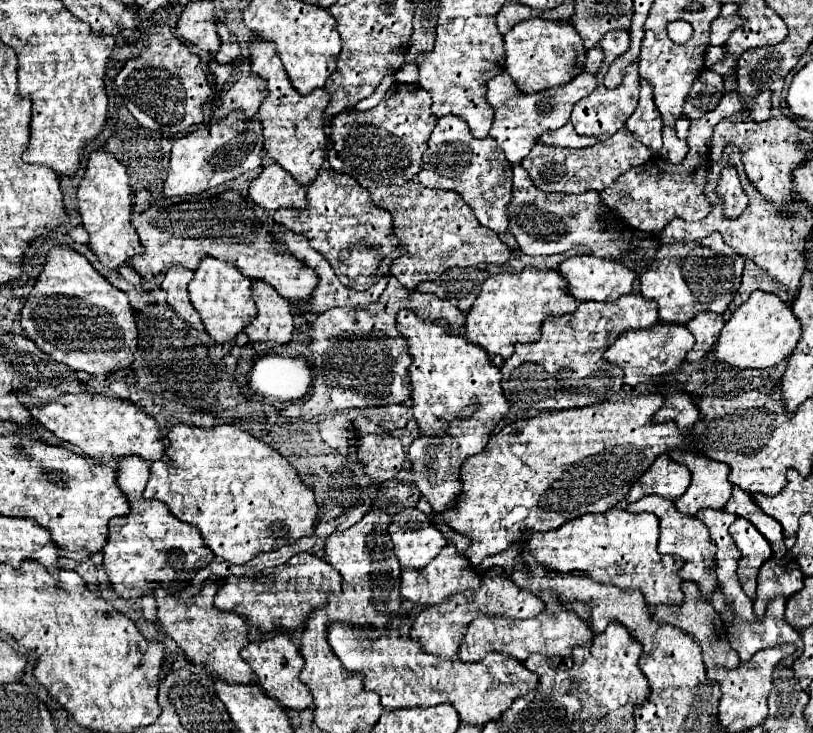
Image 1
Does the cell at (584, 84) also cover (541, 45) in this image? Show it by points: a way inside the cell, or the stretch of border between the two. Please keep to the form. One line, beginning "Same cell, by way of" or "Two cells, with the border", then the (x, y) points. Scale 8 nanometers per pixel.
Two cells, with the border (525, 93), (538, 93), (556, 86), (566, 85), (586, 70)

